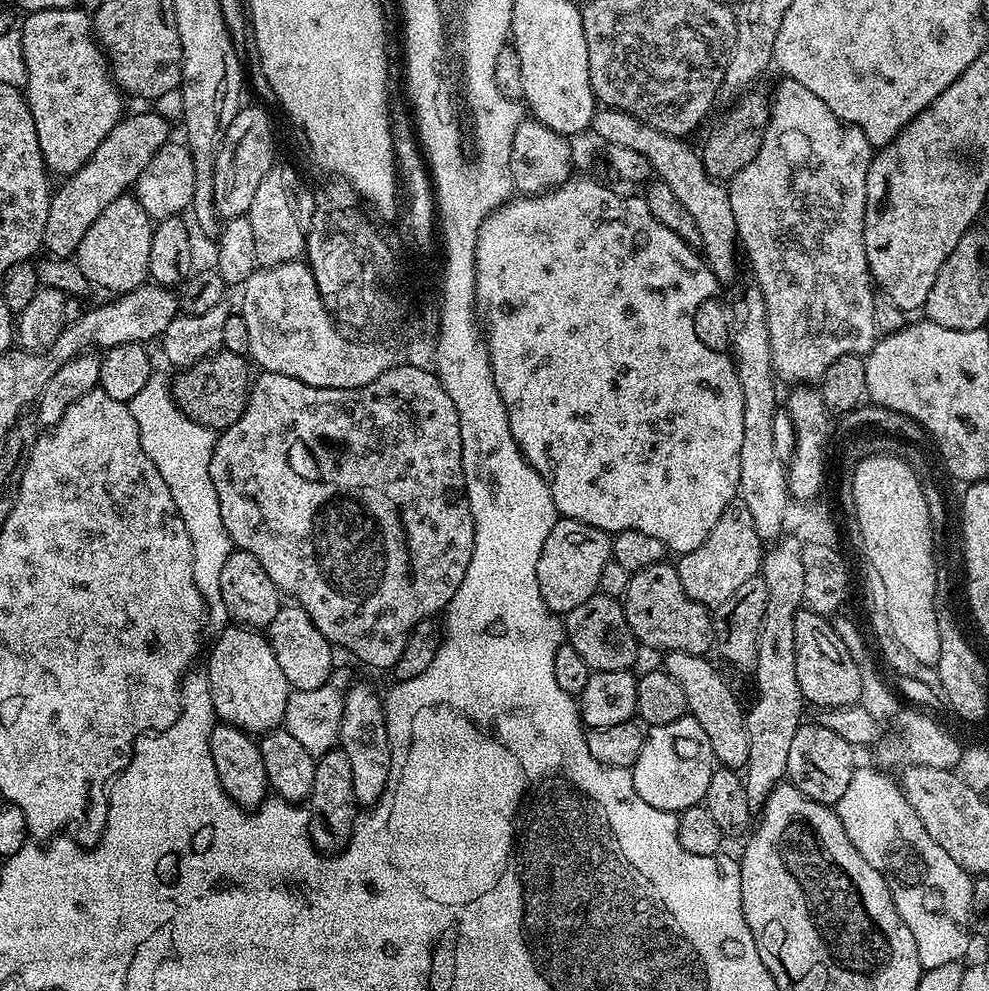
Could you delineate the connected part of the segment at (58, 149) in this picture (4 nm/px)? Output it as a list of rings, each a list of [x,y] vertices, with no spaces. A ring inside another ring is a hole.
[[[83,7],[38,10],[27,13],[23,18],[24,24],[21,23],[19,29],[22,58],[26,62],[28,75],[26,99],[30,114],[34,118],[34,130],[38,130],[38,146],[49,169],[75,170],[88,161],[90,154],[98,150],[102,138],[106,138],[106,134],[110,134],[110,130],[114,130],[116,123],[125,115],[125,97],[112,79],[107,55],[96,43],[92,21]]]

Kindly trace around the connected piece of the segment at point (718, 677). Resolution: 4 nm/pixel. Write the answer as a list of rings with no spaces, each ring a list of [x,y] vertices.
[[[670,652],[663,657],[662,671],[670,674],[686,693],[688,710],[694,719],[706,730],[710,738],[710,750],[716,755],[717,765],[733,770],[743,769],[750,754],[750,742],[746,734],[745,709],[740,709],[737,693],[730,690],[724,680],[724,672],[711,664],[708,656],[695,656],[685,652]]]

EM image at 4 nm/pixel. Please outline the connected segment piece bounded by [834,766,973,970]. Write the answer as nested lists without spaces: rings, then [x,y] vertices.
[[[857,767],[854,778],[850,778],[850,786],[846,786],[846,794],[842,794],[840,801],[834,805],[838,818],[850,842],[854,842],[854,850],[858,850],[858,854],[862,854],[862,858],[866,858],[866,862],[882,874],[902,922],[906,922],[906,926],[910,926],[910,934],[914,934],[921,969],[963,961],[968,952],[968,916],[973,915],[973,877],[958,866],[958,862],[954,862],[954,858],[950,858],[950,854],[946,854],[934,838],[930,838],[926,826],[922,826],[922,818],[914,814],[899,783],[893,777],[891,780],[887,771],[872,768]]]

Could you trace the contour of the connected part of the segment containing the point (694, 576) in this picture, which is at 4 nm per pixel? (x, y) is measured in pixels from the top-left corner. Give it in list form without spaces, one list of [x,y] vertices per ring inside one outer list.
[[[736,502],[724,511],[718,522],[714,522],[714,530],[706,534],[706,542],[702,542],[698,550],[690,550],[679,557],[680,564],[675,565],[675,570],[682,582],[682,590],[686,590],[690,598],[705,606],[719,606],[742,586],[742,582],[761,571],[764,553],[750,510],[744,503]]]

